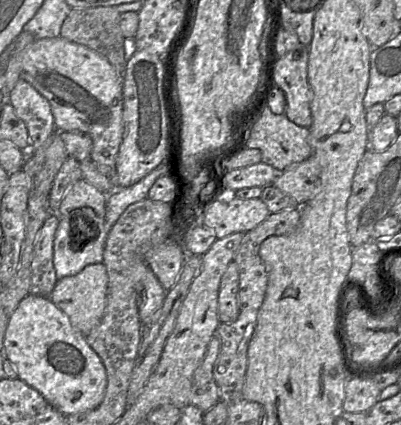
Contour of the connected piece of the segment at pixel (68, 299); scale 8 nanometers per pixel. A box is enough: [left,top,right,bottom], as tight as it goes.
[49,264,107,337]

